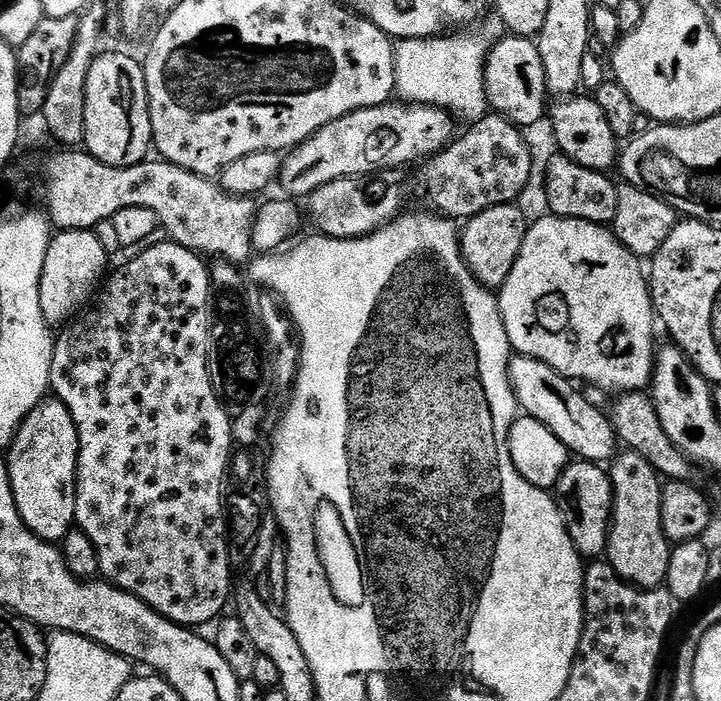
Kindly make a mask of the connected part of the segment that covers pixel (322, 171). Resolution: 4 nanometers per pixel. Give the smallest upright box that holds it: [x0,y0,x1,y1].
[279,102,455,198]

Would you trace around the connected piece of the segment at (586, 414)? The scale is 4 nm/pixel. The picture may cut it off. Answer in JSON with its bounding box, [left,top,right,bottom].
[508,354,618,465]

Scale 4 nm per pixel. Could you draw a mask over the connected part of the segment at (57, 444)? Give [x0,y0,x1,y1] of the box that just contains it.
[8,399,80,541]

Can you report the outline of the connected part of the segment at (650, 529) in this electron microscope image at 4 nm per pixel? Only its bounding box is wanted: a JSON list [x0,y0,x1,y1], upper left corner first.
[607,450,673,590]

